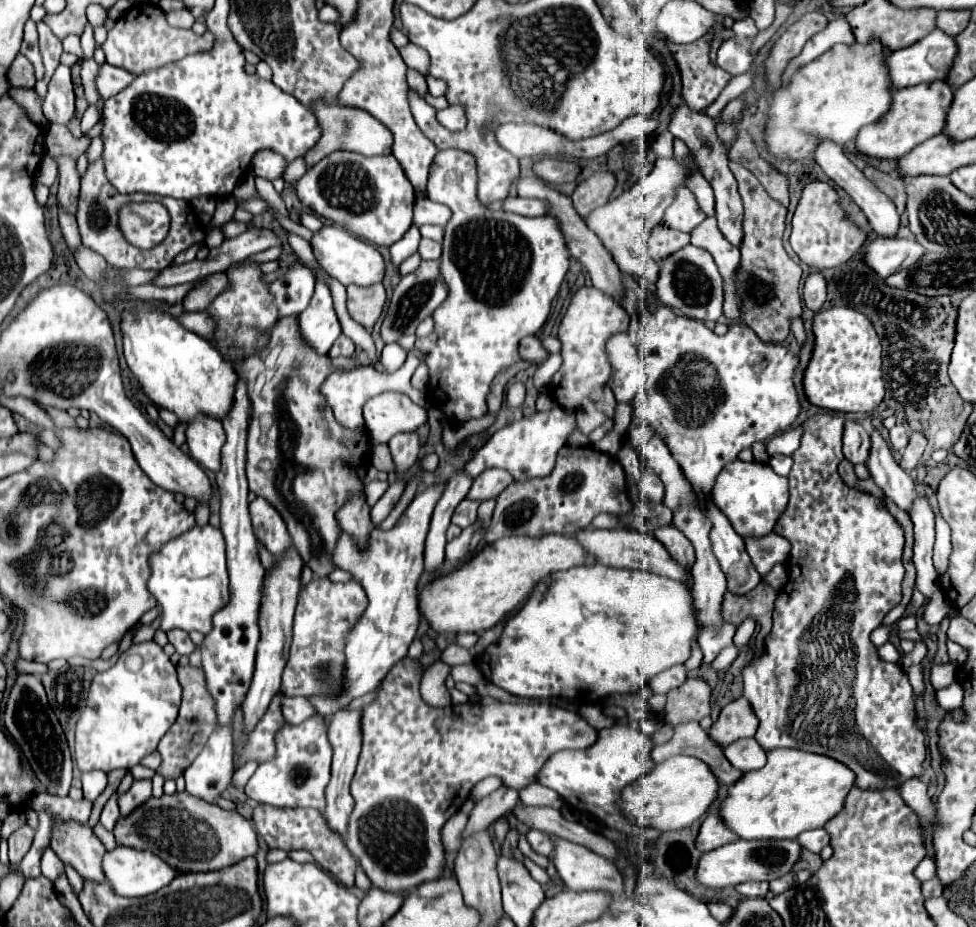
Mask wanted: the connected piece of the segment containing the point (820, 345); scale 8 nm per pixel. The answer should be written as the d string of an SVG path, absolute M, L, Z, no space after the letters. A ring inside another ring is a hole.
M833 306L813 319L813 355L803 373L803 391L811 405L841 413L871 413L885 397L883 347L867 315L851 306Z

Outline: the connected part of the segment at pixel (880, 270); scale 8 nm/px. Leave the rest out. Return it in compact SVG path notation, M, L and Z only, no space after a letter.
M877 237L863 249L863 263L867 263L881 279L889 277L895 271L911 267L925 249L913 239L885 239Z

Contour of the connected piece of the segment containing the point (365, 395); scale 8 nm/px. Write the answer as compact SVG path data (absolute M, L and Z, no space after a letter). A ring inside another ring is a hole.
M409 353L405 363L401 365L399 371L395 373L379 373L375 371L373 367L369 365L361 365L350 371L333 371L331 375L327 375L327 379L321 383L319 387L319 393L325 397L325 403L327 407L331 407L333 415L335 415L335 421L339 421L343 427L351 429L351 431L361 431L363 429L363 415L361 415L361 407L367 399L371 399L371 395L379 395L383 391L399 391L399 393L405 393L409 395L409 399L421 407L427 407L427 399L425 399L425 393L423 391L417 391L411 387L409 379L413 375L413 371L417 369L419 365L419 359Z

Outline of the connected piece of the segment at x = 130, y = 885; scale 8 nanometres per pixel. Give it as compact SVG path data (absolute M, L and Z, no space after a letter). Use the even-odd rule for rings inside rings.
M117 847L113 851L105 853L103 859L103 871L107 875L107 881L111 883L113 891L121 897L145 897L161 887L169 885L179 873L169 867L169 863L163 863L163 859L151 855L151 851L137 851L133 847Z

